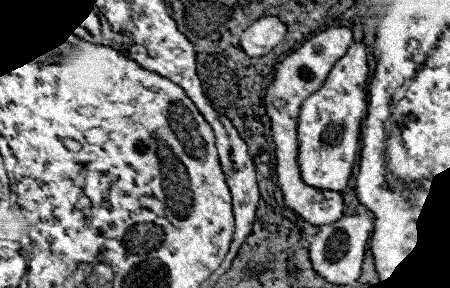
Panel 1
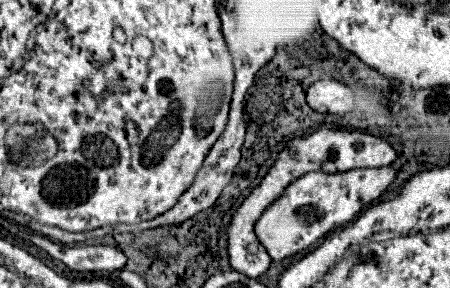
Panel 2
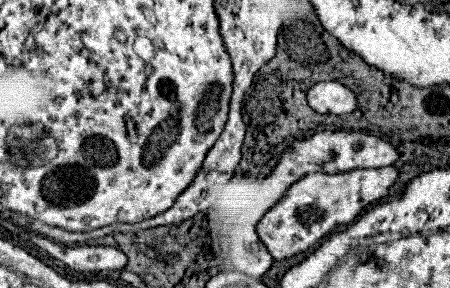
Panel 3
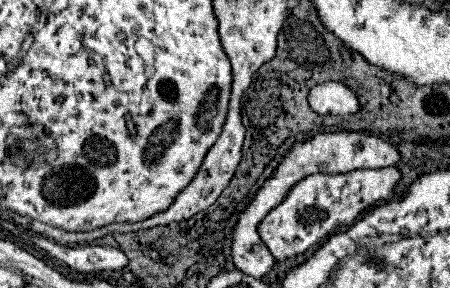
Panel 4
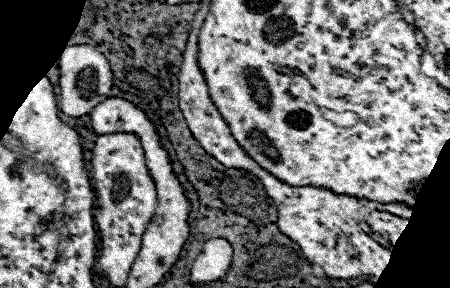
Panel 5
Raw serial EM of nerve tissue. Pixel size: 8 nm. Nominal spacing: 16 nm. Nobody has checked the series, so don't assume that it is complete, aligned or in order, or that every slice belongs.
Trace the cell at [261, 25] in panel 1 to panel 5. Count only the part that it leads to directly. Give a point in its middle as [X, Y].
[211, 264]

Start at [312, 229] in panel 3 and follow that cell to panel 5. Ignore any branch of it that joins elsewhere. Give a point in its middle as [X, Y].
[126, 202]

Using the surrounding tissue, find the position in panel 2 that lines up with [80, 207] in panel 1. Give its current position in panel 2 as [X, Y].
[79, 83]

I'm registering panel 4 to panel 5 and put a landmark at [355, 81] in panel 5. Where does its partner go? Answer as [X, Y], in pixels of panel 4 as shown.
[108, 59]

